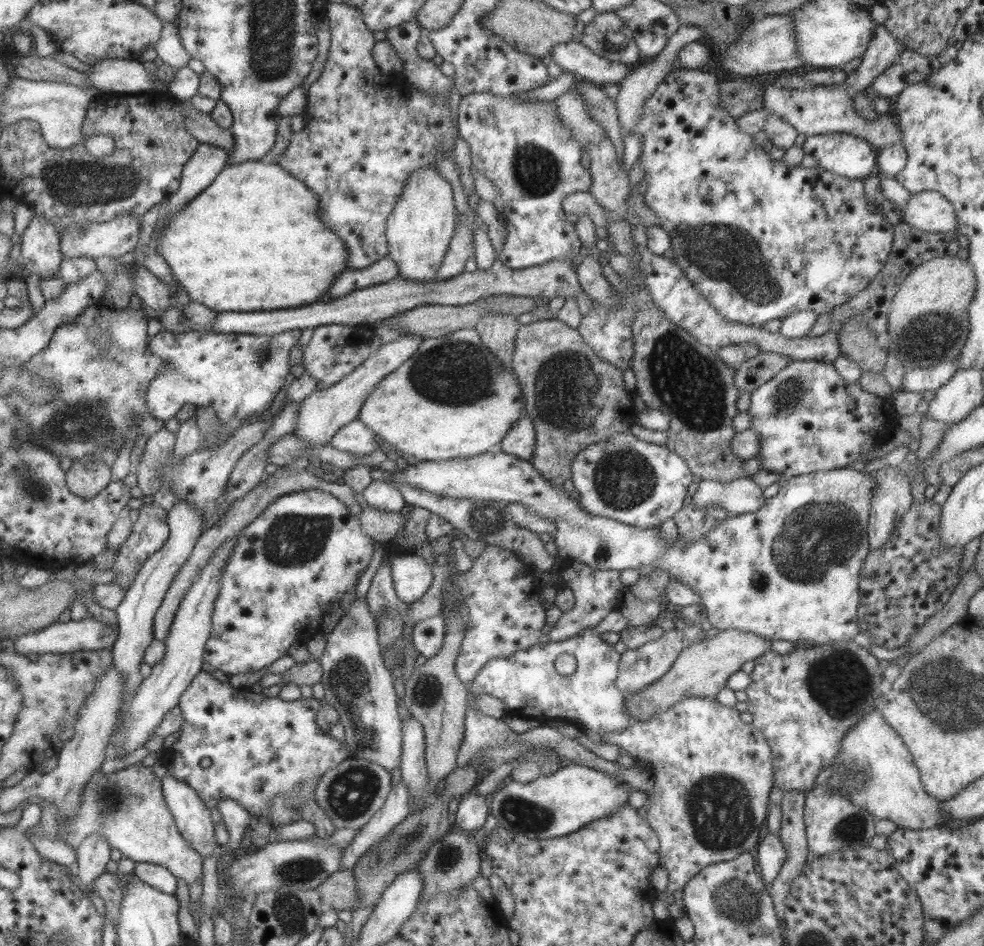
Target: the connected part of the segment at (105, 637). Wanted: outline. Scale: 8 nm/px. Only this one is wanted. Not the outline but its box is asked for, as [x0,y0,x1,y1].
[9,616,117,657]

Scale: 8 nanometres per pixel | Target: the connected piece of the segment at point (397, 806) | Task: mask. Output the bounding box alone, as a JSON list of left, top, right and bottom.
[340,780,410,870]

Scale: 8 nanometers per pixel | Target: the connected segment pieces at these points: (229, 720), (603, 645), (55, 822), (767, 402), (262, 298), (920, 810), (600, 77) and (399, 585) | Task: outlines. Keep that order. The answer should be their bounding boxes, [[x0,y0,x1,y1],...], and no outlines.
[[166,670,351,839],[464,629,631,735],[26,763,202,886],[746,360,900,476],[151,159,347,312],[825,708,947,830],[551,42,635,86],[391,553,432,604]]

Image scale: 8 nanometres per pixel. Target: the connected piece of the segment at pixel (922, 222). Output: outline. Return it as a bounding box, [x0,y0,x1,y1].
[900,191,956,233]

